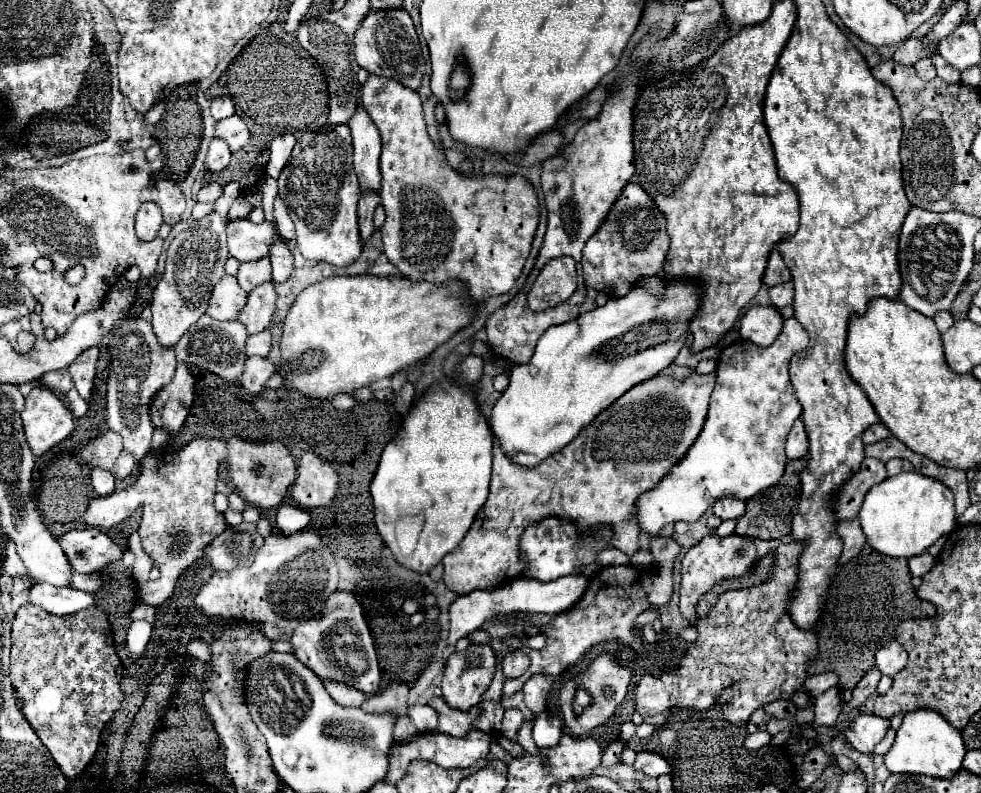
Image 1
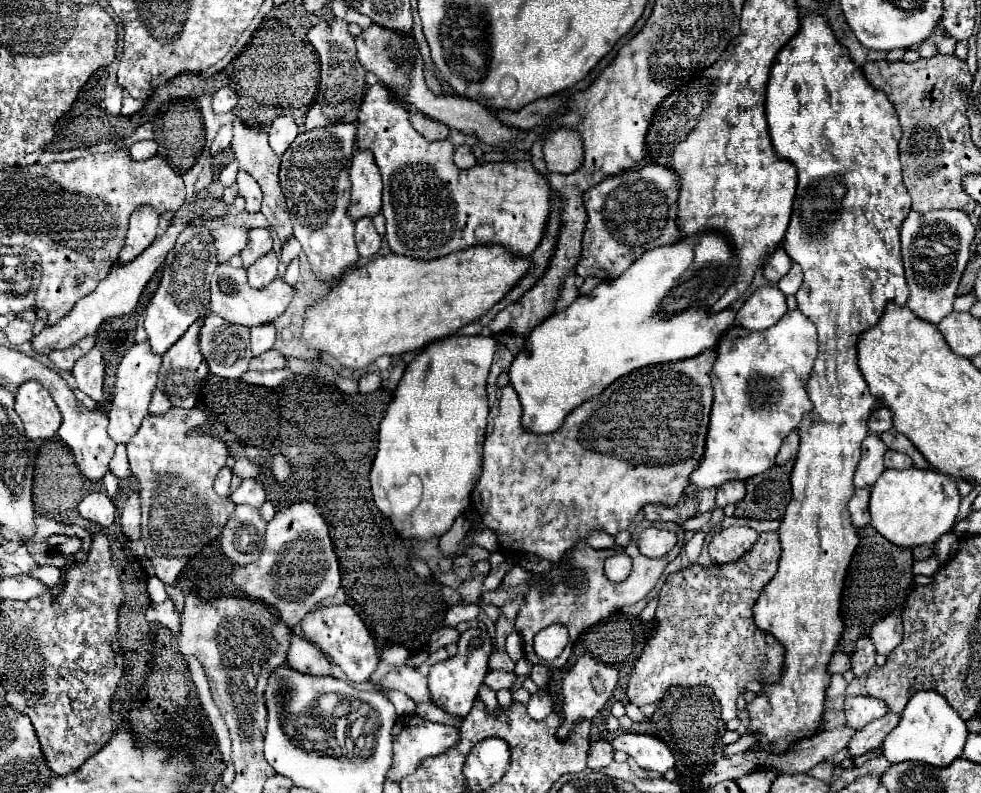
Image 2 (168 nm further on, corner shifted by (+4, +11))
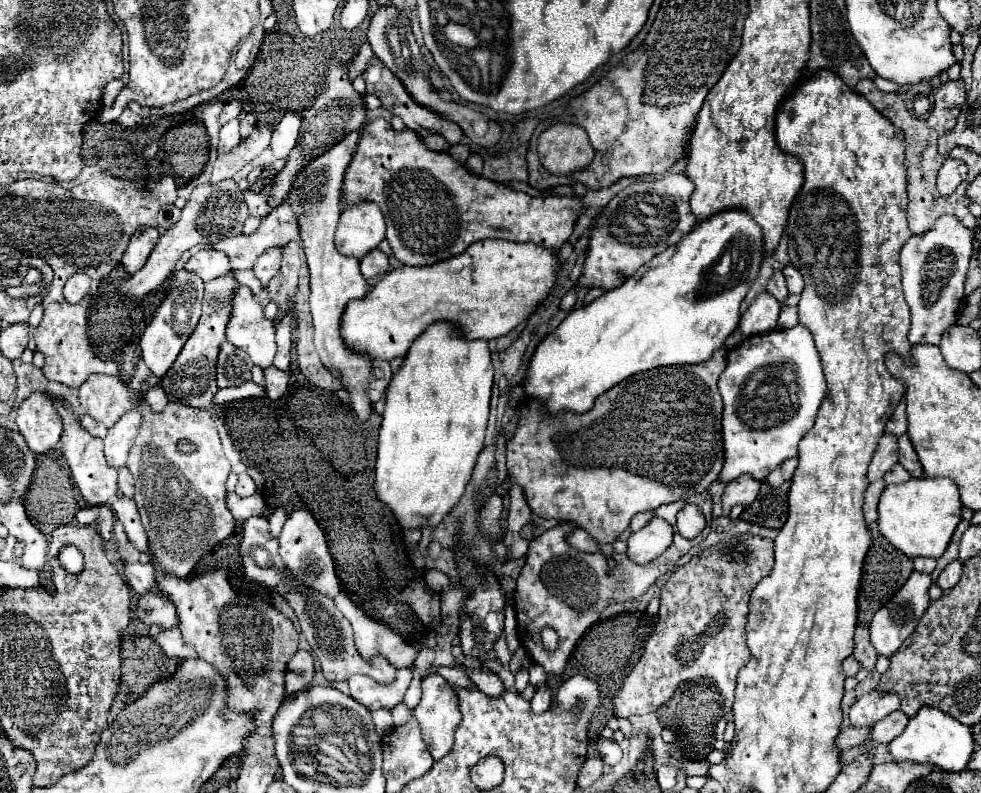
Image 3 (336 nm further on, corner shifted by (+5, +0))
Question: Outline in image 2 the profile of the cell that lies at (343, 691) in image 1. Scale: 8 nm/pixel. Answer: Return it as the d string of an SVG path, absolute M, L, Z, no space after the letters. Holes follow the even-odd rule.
M299 636L291 638L291 648L287 654L287 664L303 674L313 676L327 676L329 674L329 662L323 656L323 652L313 646L309 640L303 640Z

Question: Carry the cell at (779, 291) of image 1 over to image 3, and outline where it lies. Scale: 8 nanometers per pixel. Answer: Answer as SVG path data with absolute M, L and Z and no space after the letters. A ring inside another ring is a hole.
M788 265L784 269L784 277L786 277L786 283L788 283L788 293L790 295L800 295L802 293L802 287L804 287L804 279L800 275L800 271L792 265Z

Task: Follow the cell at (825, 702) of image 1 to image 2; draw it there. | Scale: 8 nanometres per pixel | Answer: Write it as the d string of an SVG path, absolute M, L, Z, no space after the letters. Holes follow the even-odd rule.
M831 676L831 684L827 688L827 698L835 698L835 696L841 696L845 694L845 688L847 688L847 682L843 676Z

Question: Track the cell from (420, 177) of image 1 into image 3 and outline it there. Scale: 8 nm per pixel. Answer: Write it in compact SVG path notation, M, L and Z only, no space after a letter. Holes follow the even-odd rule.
M378 117L378 119L372 119L368 121L362 131L360 131L360 141L358 141L358 147L356 147L356 153L348 165L348 171L344 175L344 205L352 205L352 203L358 203L362 199L370 199L374 203L380 205L384 217L386 217L386 239L392 247L392 255L402 263L402 265L434 265L434 263L440 263L440 261L446 261L454 255L460 255L462 251L466 251L472 243L476 241L482 241L482 239L508 239L508 241L516 241L516 243L534 243L534 245L540 245L540 247L546 247L548 251L560 251L562 245L570 239L572 235L572 225L576 223L580 211L582 211L582 203L578 197L532 197L528 193L522 193L522 191L516 191L512 187L508 187L506 183L496 183L496 181L490 181L490 179L484 179L484 177L478 177L470 171L464 169L464 165L458 165L448 153L444 151L430 151L422 145L422 141L414 135L414 133L398 133L396 129L392 129L390 121L386 121L384 117Z

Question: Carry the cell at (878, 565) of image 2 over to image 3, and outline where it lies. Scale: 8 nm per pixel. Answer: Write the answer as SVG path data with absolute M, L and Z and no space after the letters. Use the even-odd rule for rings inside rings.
M870 531L870 533L872 533L872 545L864 559L862 583L860 583L860 593L858 593L858 625L870 625L870 619L874 617L874 613L880 607L884 607L892 599L892 595L896 595L902 589L902 585L914 571L910 557L906 557L904 553L894 549L890 543L886 543L886 539L878 531L876 533Z

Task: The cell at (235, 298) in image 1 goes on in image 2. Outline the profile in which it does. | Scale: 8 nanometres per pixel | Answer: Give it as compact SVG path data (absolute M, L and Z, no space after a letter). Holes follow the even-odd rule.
M221 264L215 270L210 282L211 311L219 314L229 324L239 324L245 328L255 328L255 326L275 322L285 312L291 298L293 298L293 288L289 284L285 284L283 280L275 278L269 286L265 286L265 290L256 290L248 286L245 269L233 268L233 266L225 266L225 264Z

